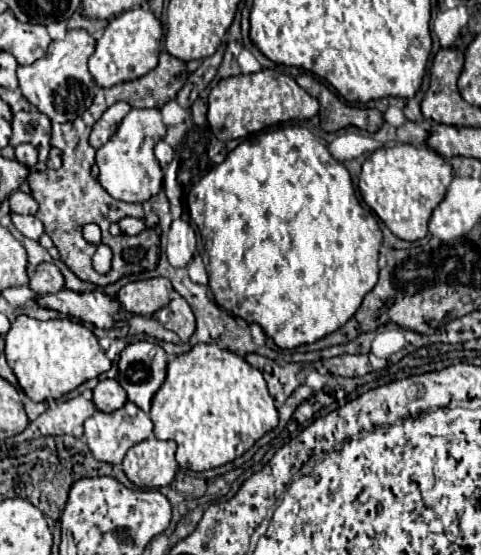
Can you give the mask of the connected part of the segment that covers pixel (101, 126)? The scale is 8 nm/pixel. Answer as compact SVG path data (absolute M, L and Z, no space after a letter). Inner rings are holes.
M117 102L111 108L107 108L103 112L103 116L95 122L91 134L89 134L89 144L97 150L99 146L103 146L119 128L119 122L129 114L131 106L127 102Z

